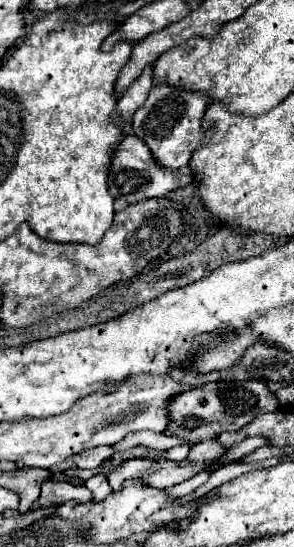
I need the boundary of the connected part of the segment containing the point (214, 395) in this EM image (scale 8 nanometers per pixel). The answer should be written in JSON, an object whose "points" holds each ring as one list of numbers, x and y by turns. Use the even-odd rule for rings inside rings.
{"points":[[220,380,220,382,208,382,200,388,192,388,188,392,176,394,166,404,168,414,168,432,190,440,192,444,216,438,222,432,236,432,250,420,254,420,258,414,274,412,278,408,278,402,274,394,268,390,266,382,262,380],[188,420,194,420,190,426]]}

